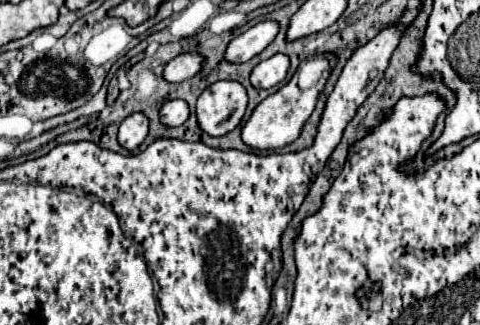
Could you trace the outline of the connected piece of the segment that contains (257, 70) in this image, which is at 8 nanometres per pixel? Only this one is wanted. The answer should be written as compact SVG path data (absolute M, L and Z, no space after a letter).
M275 54L253 68L251 84L255 88L271 88L285 80L287 70L289 70L289 56Z

